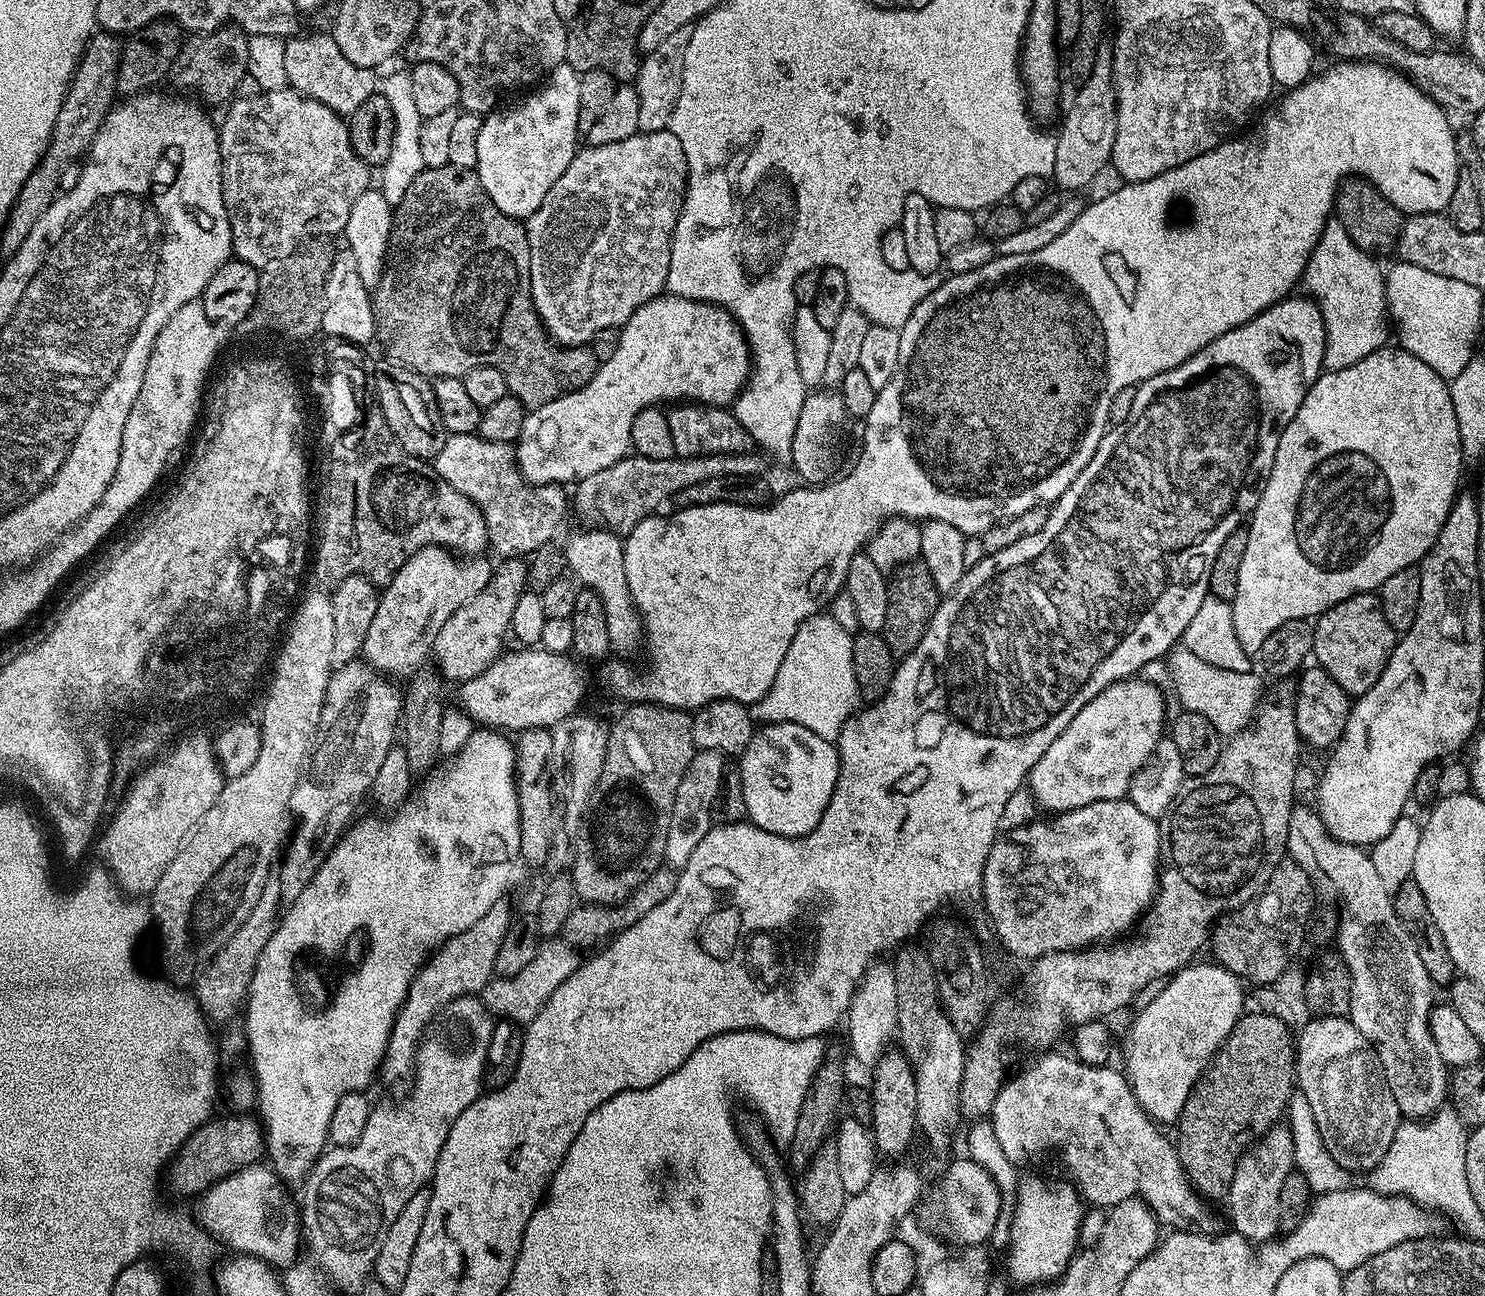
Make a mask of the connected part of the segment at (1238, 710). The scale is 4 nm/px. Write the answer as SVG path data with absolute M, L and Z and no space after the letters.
M1186 646L1173 648L1166 657L1166 663L1172 684L1176 687L1176 696L1180 699L1179 707L1202 714L1220 731L1221 737L1231 738L1252 723L1262 700L1260 680L1255 671L1218 670L1218 666L1210 666L1210 662L1202 662L1202 658L1190 654Z

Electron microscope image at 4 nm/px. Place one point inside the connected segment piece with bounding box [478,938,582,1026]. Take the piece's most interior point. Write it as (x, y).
(518, 998)

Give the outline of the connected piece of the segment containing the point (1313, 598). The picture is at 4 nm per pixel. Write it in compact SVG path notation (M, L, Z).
M1385 346L1374 350L1374 354L1366 354L1362 362L1346 366L1346 370L1321 371L1320 377L1310 386L1306 398L1302 398L1298 414L1294 414L1278 438L1274 466L1260 489L1260 501L1256 503L1247 525L1246 554L1242 554L1242 570L1238 570L1238 594L1230 601L1234 610L1234 630L1238 633L1238 642L1242 642L1242 650L1249 654L1259 653L1262 642L1266 642L1266 638L1270 638L1270 634L1274 634L1282 622L1321 616L1338 602L1357 596L1360 592L1375 593L1382 582L1390 578L1390 574L1398 574L1398 570L1419 565L1424 555L1434 546L1452 504L1461 491L1460 471L1464 468L1464 455L1466 449L1460 442L1458 418L1454 414L1449 381L1430 370L1422 358L1414 358L1414 354L1405 348Z

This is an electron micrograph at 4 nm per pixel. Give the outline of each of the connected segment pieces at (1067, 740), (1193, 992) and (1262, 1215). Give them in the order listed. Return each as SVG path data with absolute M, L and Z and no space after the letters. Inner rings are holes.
M1129 678L1119 680L1118 683L1112 684L1106 690L1102 690L1102 694L1098 694L1090 702L1086 702L1086 706L1082 706L1082 710L1078 710L1078 714L1074 714L1074 718L1070 722L1070 726L1066 726L1066 730L1062 730L1062 734L1058 734L1058 738L1054 738L1054 742L1050 742L1050 748L1042 754L1042 758L1038 758L1038 762L1029 770L1026 777L1026 788L1031 793L1035 803L1041 809L1043 807L1048 814L1059 814L1061 812L1069 812L1076 810L1082 806L1088 806L1090 802L1102 802L1103 800L1123 800L1127 797L1128 787L1132 784L1134 774L1138 774L1138 770L1143 768L1149 760L1152 759L1152 753L1155 752L1158 742L1165 735L1166 720L1164 724L1164 696L1151 684L1148 680L1140 680L1144 678Z
M1193 962L1171 977L1163 985L1165 988L1137 1014L1136 1021L1128 1032L1128 1053L1124 1056L1122 1068L1134 1098L1144 1113L1157 1122L1179 1121L1180 1111L1182 1106L1186 1106L1186 1098L1190 1098L1192 1087L1202 1079L1217 1050L1227 1042L1228 1035L1246 1012L1245 985L1240 977L1215 962L1200 963Z
M1277 1126L1261 1136L1245 1152L1238 1162L1234 1178L1228 1187L1226 1205L1228 1216L1232 1219L1231 1231L1242 1234L1253 1242L1263 1242L1277 1235L1282 1211L1281 1189L1286 1176L1294 1170L1294 1138L1287 1126Z

